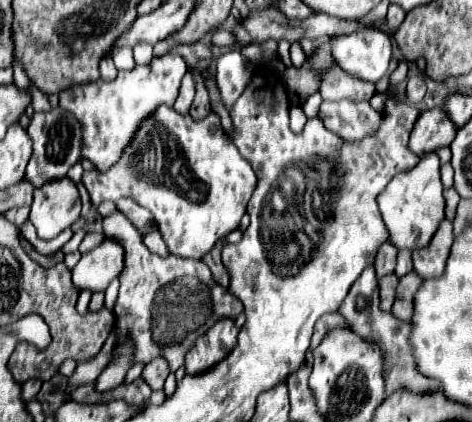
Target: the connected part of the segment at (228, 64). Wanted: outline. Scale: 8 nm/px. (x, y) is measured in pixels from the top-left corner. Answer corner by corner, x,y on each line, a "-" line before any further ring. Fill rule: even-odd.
229,51
218,60
216,79
217,84
221,85
223,105
227,107
227,111
231,111
233,101
237,101
251,79
251,73
245,69
241,51

